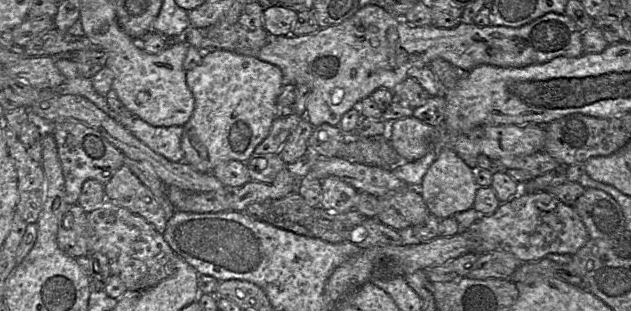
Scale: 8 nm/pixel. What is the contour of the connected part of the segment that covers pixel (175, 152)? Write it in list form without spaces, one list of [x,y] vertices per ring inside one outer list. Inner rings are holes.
[[[139,117],[127,128],[137,139],[173,162],[185,162],[181,147],[184,126],[155,127]]]

